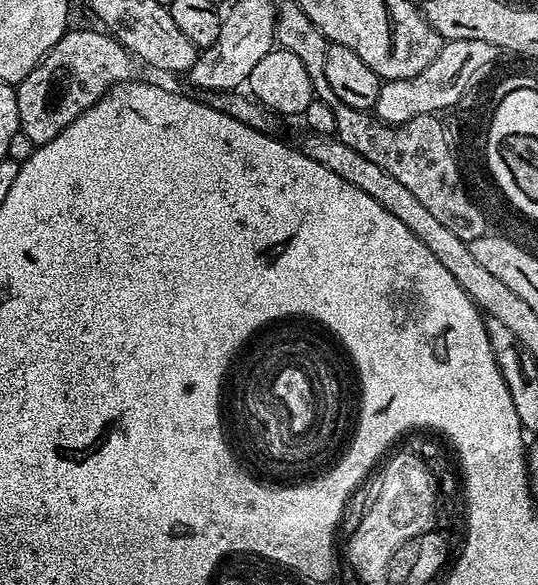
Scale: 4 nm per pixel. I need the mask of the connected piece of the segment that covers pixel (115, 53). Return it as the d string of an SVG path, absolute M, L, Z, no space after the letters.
M67 29L62 39L43 56L42 63L32 68L32 72L28 72L28 76L24 76L22 82L17 83L18 125L26 133L28 140L36 144L52 140L64 128L68 128L72 120L76 120L84 111L92 108L92 104L96 104L104 97L112 86L131 81L133 74L130 73L133 72L135 63L132 61L130 51L117 38L101 29L98 30Z

